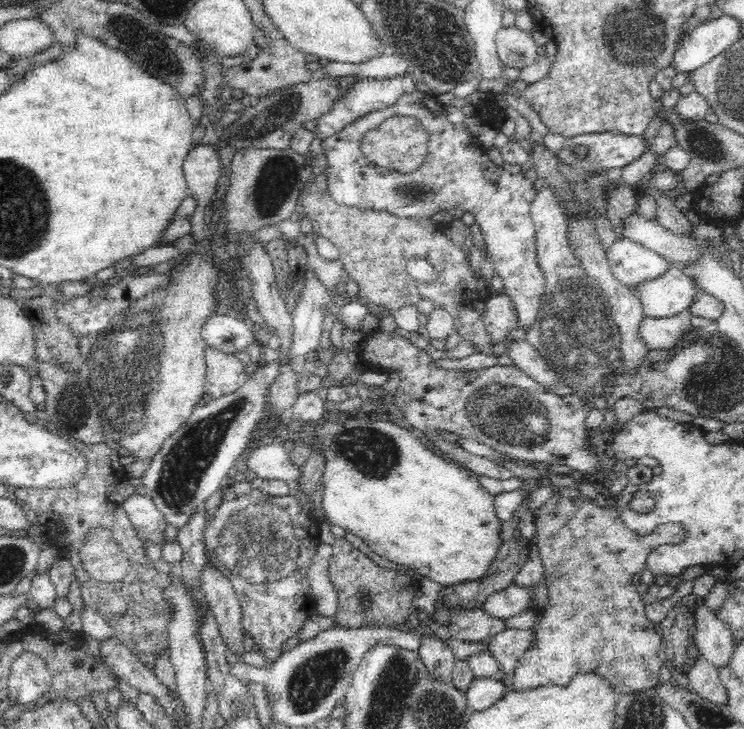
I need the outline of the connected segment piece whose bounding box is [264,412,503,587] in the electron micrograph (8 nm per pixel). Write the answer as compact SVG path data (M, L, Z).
M330 412L323 420L310 422L298 422L291 416L287 424L278 416L264 436L267 440L274 436L274 440L294 442L284 444L288 448L308 443L312 450L316 447L324 449L326 462L321 480L326 520L362 538L378 556L412 569L421 574L422 579L428 578L444 587L481 580L491 574L492 564L503 546L501 522L494 509L495 496L482 487L476 474L432 453L414 430L392 423L384 415L355 413L332 419Z

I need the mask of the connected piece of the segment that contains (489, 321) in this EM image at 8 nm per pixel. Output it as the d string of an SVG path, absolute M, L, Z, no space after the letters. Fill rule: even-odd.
M502 289L485 302L483 321L494 344L502 341L506 334L517 327L517 308L510 295Z

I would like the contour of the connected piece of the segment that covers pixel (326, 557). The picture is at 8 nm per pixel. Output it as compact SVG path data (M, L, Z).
M320 544L308 571L311 594L314 597L314 614L324 617L334 617L338 611L337 591L329 577L332 552L333 546Z

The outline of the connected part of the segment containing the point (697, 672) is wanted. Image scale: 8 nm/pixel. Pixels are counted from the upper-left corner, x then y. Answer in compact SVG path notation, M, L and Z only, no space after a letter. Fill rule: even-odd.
M698 656L696 666L690 670L690 686L706 701L716 705L724 705L728 702L726 688L719 680L719 672L703 656Z

